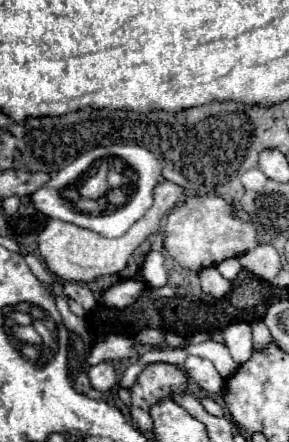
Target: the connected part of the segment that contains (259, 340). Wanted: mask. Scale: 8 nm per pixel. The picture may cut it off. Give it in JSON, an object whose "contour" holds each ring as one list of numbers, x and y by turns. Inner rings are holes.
{"contour":[[254,322,252,334,254,334,254,348,256,350,260,350,260,348,264,348,264,344,272,342,272,336,268,336,268,328,264,322]]}

